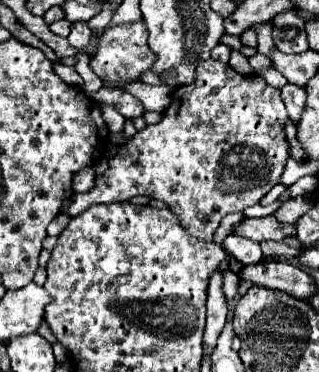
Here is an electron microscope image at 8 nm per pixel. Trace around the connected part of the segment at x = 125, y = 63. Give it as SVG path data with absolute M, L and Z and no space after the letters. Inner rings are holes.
M143 22L105 28L105 32L97 38L97 50L89 58L91 70L101 78L101 82L111 84L111 86L123 86L129 82L137 82L141 74L151 70L153 62L155 62L155 54L151 52L147 44L147 26Z

